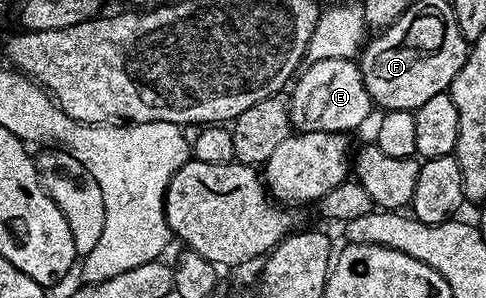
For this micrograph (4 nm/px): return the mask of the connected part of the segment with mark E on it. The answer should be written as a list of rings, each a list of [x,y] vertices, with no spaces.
[[[325,58],[324,61],[318,61],[315,64],[308,63],[298,73],[294,84],[290,89],[290,92],[292,92],[291,96],[289,95],[289,107],[291,109],[291,126],[295,132],[342,132],[351,134],[354,128],[361,127],[371,116],[373,101],[363,81],[359,65],[354,59]]]

